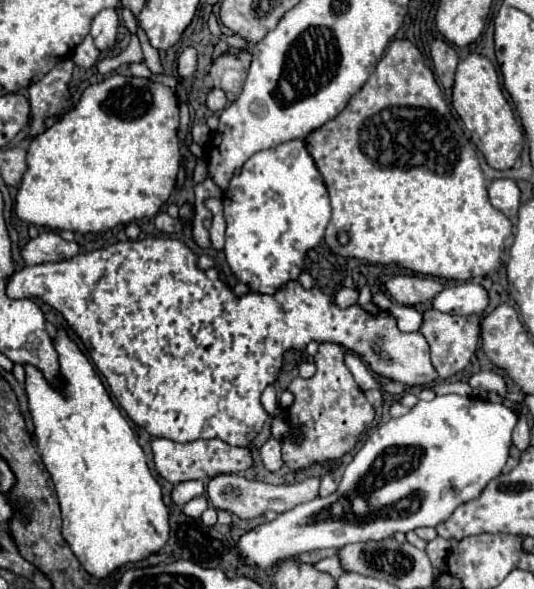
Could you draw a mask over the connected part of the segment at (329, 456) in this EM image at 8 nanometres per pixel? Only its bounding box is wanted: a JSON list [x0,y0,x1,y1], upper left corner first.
[283,343,375,471]

